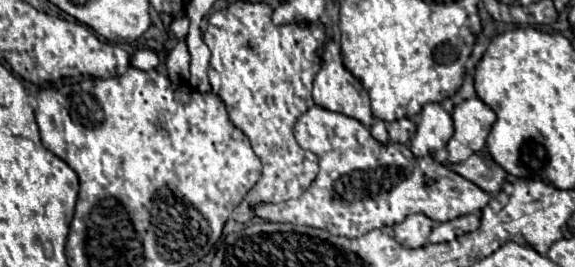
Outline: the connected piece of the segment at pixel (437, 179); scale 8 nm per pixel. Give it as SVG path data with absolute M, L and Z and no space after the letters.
M318 105L310 107L304 115L298 117L298 121L294 125L294 137L302 149L318 155L320 171L318 171L316 179L312 181L312 185L298 199L282 201L276 205L258 203L252 207L254 215L258 215L260 219L270 221L270 223L308 225L308 227L330 231L332 235L360 237L372 229L392 227L396 223L402 223L408 215L414 215L414 213L422 213L436 223L452 221L466 213L480 213L490 201L490 195L486 191L482 191L468 179L454 173L448 165L442 165L440 161L436 161L434 155L426 155L426 157L418 159L416 155L412 155L412 151L406 143L390 143L390 141L378 143L370 135L370 129L364 127L360 121L346 117L342 113L332 113Z

